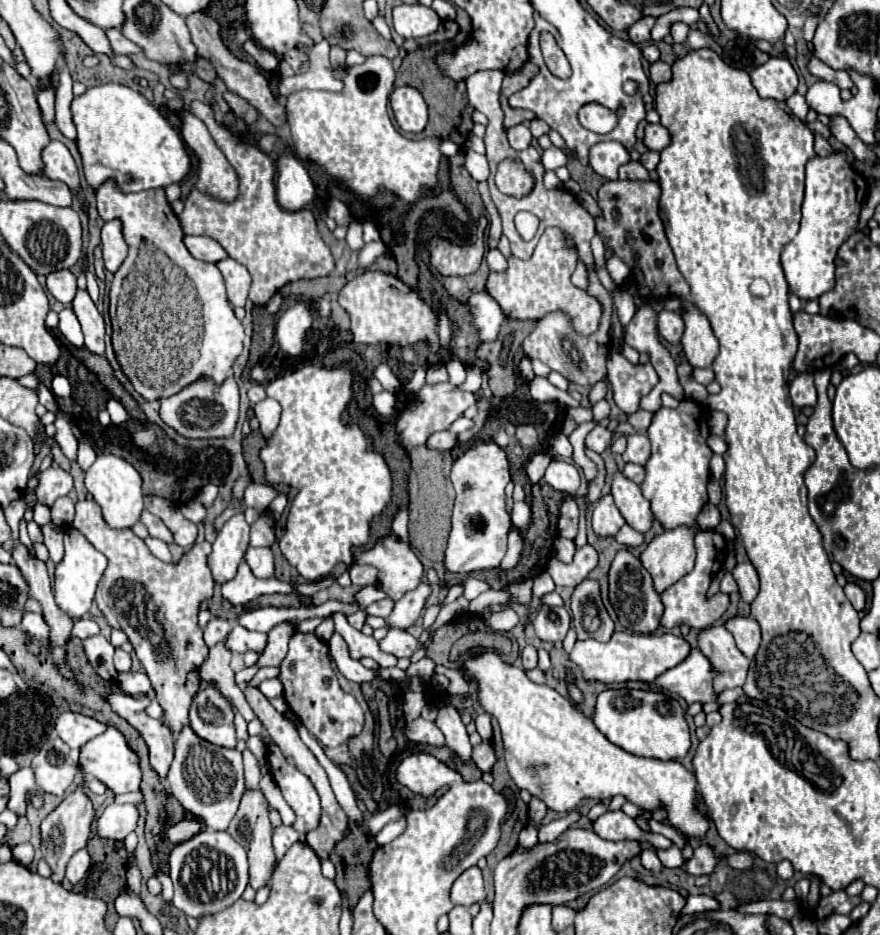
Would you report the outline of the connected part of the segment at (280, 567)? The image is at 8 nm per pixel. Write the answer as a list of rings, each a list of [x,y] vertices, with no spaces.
[[[273,543],[271,551],[273,551],[273,555],[275,555],[275,577],[277,577],[277,579],[287,581],[287,583],[305,583],[305,579],[303,579],[291,565],[285,563],[285,559],[283,559],[277,543]]]

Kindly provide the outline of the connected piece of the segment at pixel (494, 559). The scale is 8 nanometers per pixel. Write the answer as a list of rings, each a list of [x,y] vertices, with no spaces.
[[[475,441],[451,469],[455,487],[455,507],[451,533],[447,539],[443,567],[449,573],[467,575],[477,569],[495,569],[507,551],[507,531],[511,519],[505,511],[505,487],[511,481],[505,451],[491,441]]]

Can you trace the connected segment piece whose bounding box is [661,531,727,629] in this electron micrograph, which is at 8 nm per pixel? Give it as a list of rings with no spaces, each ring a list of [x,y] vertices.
[[[699,531],[695,535],[695,549],[697,549],[697,559],[695,559],[693,571],[687,573],[685,577],[681,577],[677,583],[673,583],[661,595],[661,601],[665,605],[665,613],[661,617],[661,625],[667,627],[667,629],[679,627],[683,623],[689,625],[689,627],[695,627],[695,629],[711,627],[723,615],[723,611],[727,607],[727,597],[723,593],[717,593],[713,599],[705,597],[705,593],[707,593],[713,577],[717,575],[717,571],[721,569],[721,565],[725,561],[727,543],[725,543],[723,535],[717,533],[717,531]]]

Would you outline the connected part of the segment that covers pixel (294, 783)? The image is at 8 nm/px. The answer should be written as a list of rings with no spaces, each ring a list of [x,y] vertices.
[[[267,733],[261,735],[263,743],[267,745],[267,761],[269,769],[287,801],[287,805],[295,811],[295,823],[293,829],[299,833],[309,833],[319,825],[319,795],[315,793],[315,787],[311,785],[311,779],[293,765],[287,763],[279,747],[271,741]]]

